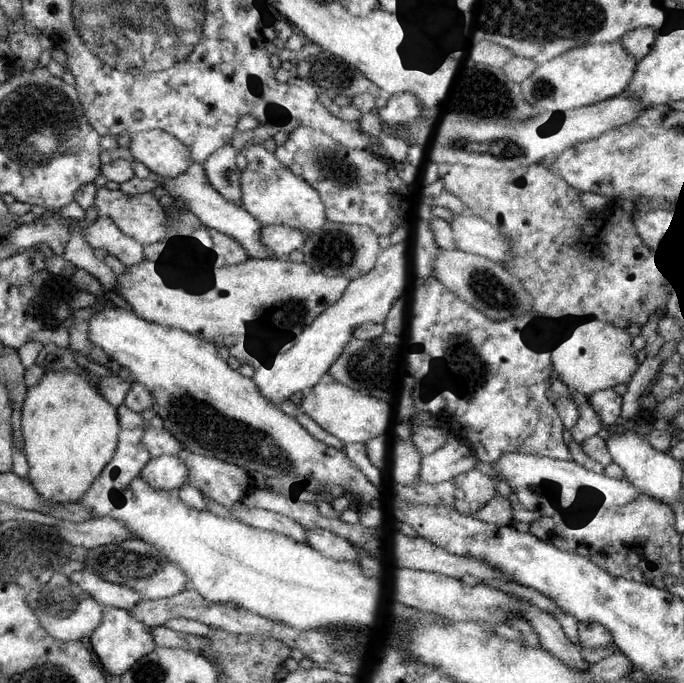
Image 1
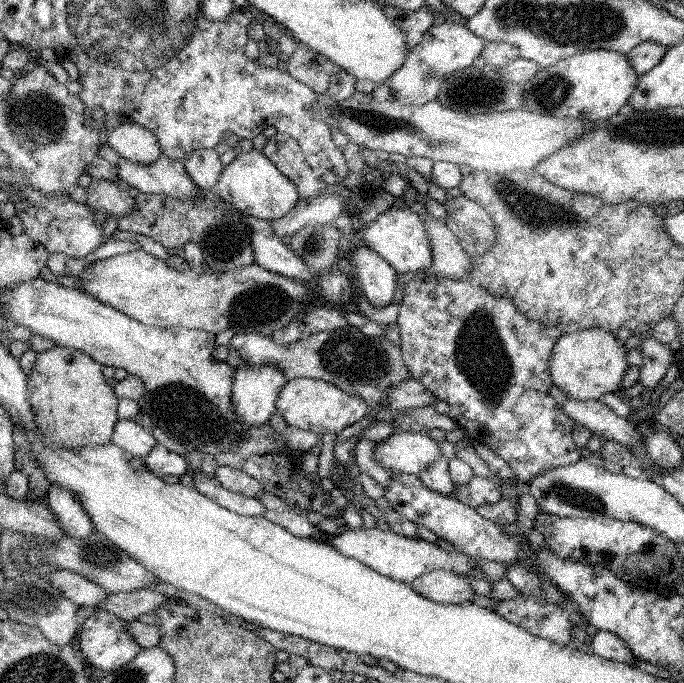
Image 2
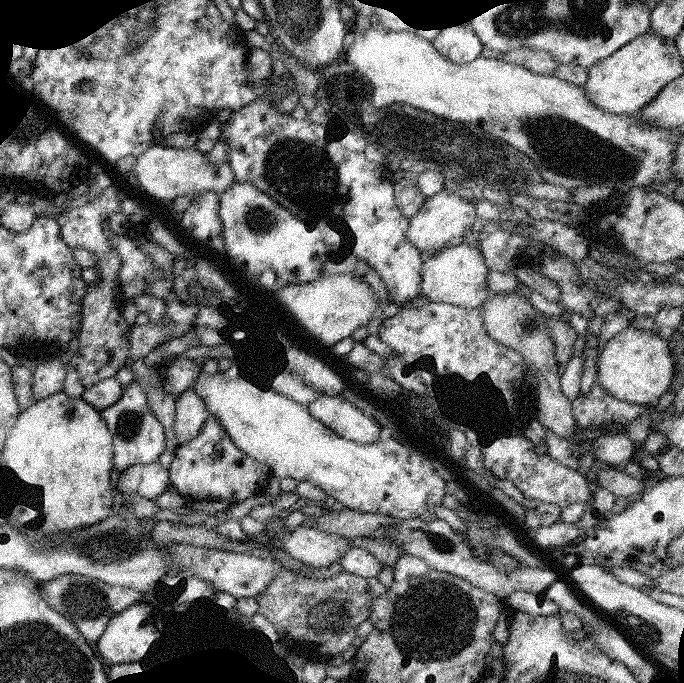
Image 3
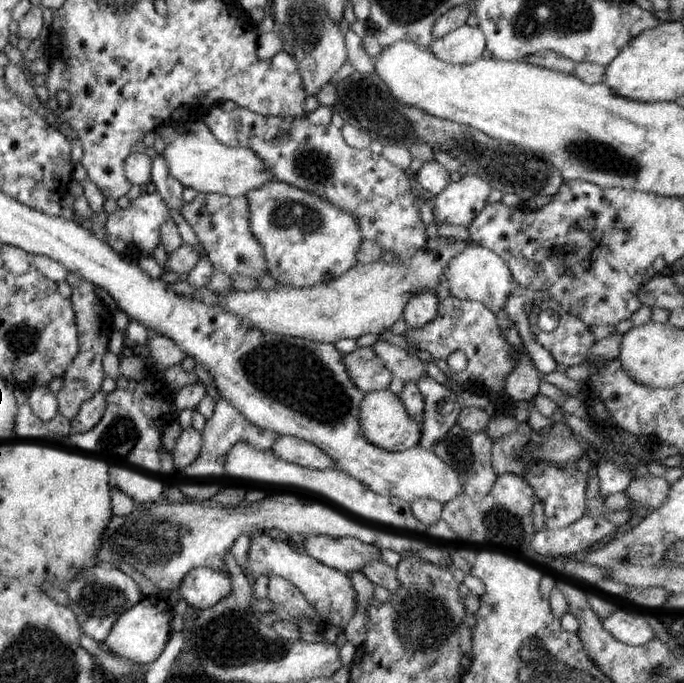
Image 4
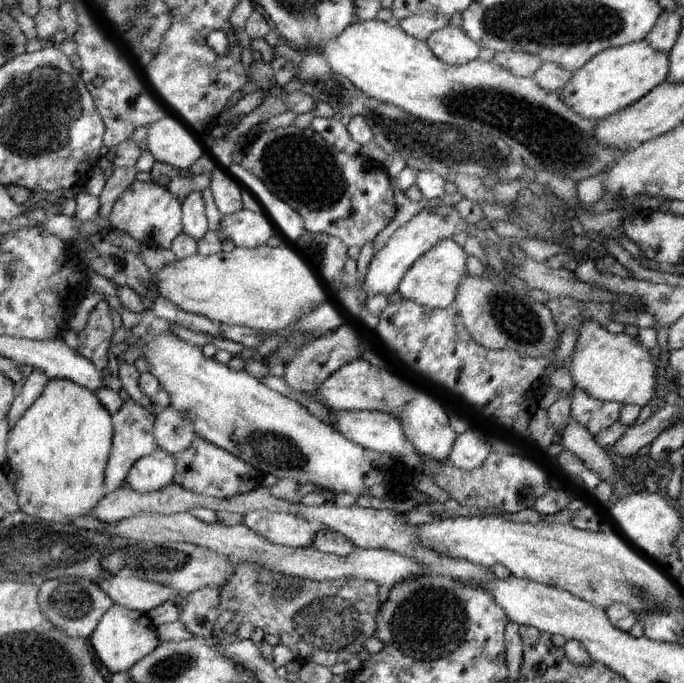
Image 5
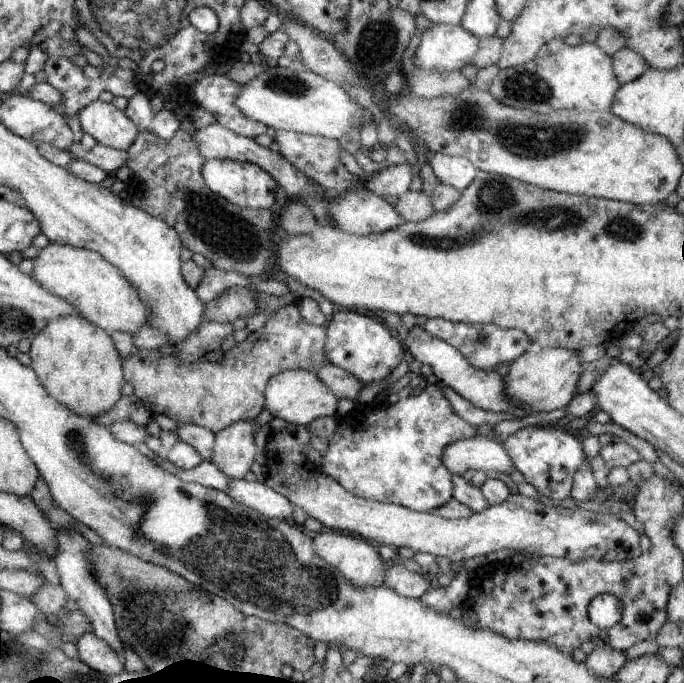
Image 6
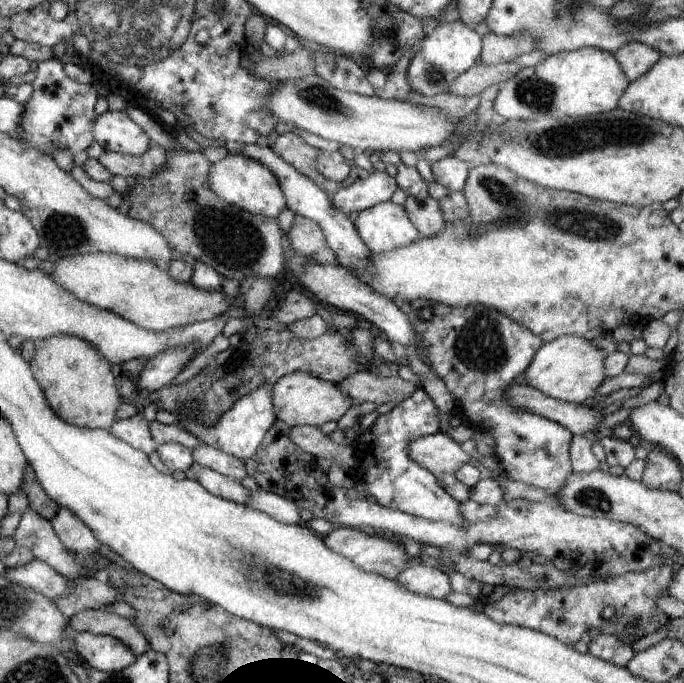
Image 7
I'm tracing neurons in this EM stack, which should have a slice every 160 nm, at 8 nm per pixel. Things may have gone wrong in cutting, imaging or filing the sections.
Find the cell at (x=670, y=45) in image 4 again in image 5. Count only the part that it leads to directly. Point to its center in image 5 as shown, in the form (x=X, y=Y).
(x=613, y=80)

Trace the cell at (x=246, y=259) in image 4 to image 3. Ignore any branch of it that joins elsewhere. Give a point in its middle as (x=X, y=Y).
(x=200, y=224)

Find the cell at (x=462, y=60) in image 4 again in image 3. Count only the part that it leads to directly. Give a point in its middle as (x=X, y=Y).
(x=460, y=44)

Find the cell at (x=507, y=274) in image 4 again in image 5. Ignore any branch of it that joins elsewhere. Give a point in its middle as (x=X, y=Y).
(x=435, y=278)

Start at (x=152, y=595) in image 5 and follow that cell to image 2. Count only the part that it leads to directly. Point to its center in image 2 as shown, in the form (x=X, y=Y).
(x=86, y=594)

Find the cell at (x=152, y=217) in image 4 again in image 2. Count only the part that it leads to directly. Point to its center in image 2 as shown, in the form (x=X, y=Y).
(x=104, y=196)

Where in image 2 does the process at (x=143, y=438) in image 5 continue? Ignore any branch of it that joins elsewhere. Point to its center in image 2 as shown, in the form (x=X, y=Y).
(x=73, y=517)

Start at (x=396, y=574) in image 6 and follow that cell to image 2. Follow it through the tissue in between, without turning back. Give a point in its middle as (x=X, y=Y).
(x=442, y=587)

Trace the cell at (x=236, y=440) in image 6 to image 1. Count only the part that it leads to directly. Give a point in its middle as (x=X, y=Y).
(x=368, y=299)

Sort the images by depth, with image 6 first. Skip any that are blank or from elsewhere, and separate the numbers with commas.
6, 7, 2, 1, 5, 3, 4

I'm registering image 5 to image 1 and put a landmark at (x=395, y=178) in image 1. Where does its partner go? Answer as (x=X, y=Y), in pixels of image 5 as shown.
(x=366, y=184)

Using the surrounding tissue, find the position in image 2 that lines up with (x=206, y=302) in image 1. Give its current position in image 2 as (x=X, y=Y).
(x=192, y=300)

